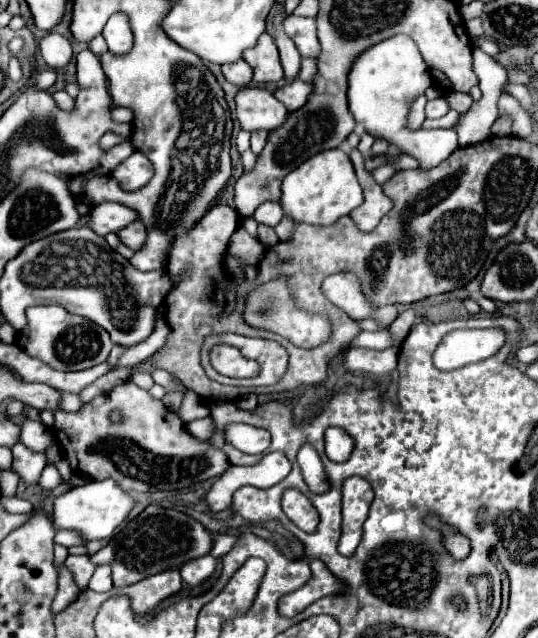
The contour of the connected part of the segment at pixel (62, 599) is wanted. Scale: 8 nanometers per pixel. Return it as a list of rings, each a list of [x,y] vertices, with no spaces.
[[[63,566],[61,568],[61,574],[59,574],[59,590],[57,590],[57,596],[51,604],[51,612],[53,614],[59,614],[61,610],[65,610],[73,600],[77,600],[77,596],[81,594],[81,590],[77,588],[77,584],[73,582],[73,576],[71,572]]]

